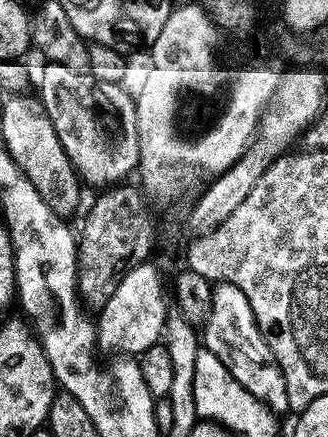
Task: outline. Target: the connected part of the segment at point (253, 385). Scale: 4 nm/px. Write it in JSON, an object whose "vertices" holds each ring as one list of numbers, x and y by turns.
{"vertices":[[217,282,212,286,212,303,202,325,202,346,203,349,214,352,214,356,218,356,222,364,226,364,230,376,234,376,234,380,238,380,242,388,265,402,277,415,284,416,288,410,288,386,276,363,278,354,267,347,248,299,232,283]]}

